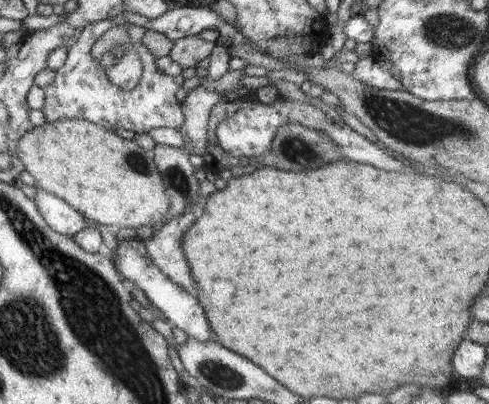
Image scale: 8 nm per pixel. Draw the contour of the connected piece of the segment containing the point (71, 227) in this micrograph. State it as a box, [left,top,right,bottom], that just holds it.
[33,188,87,238]

